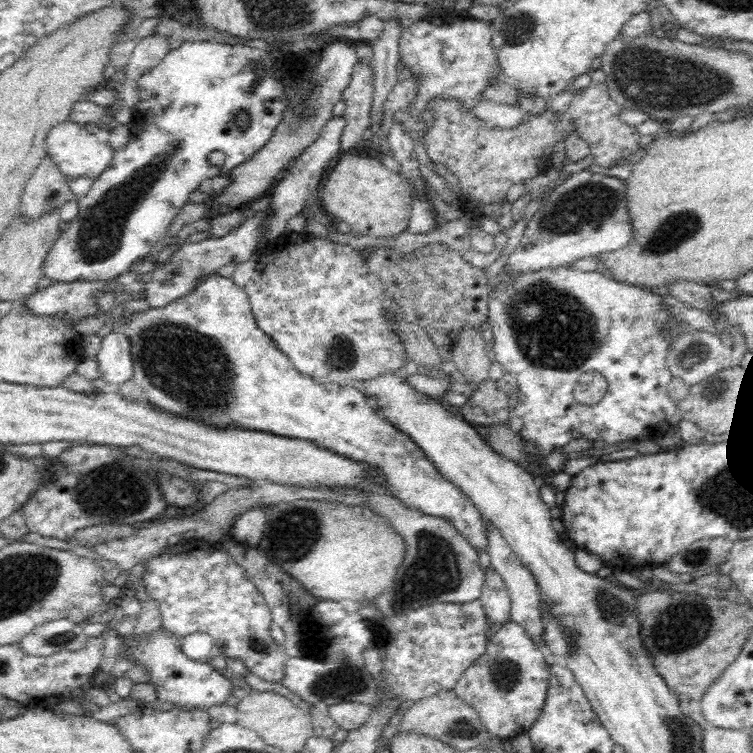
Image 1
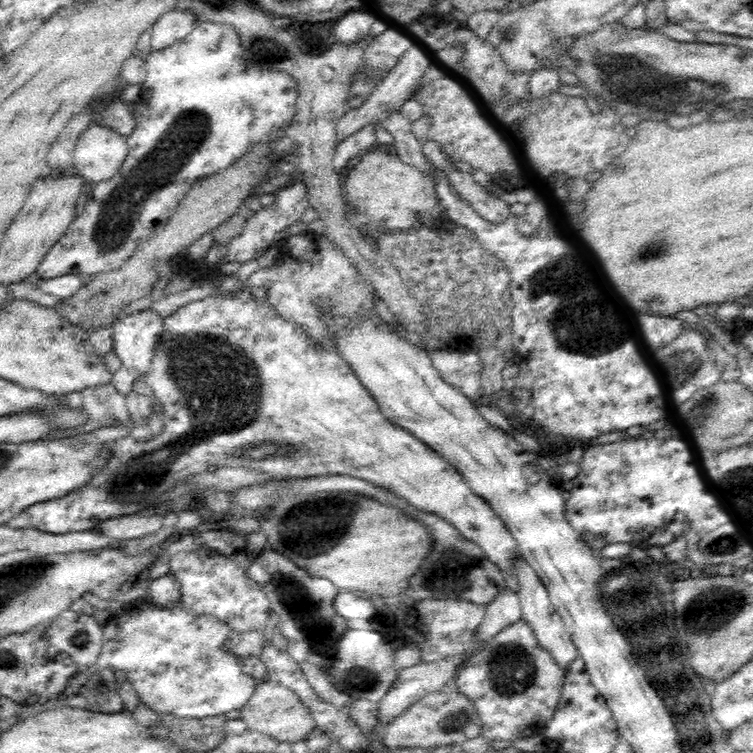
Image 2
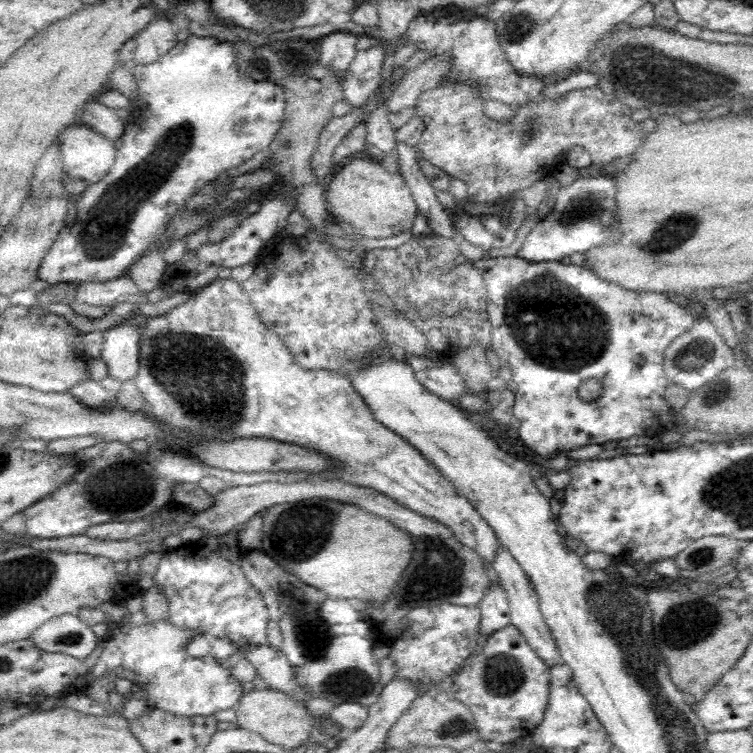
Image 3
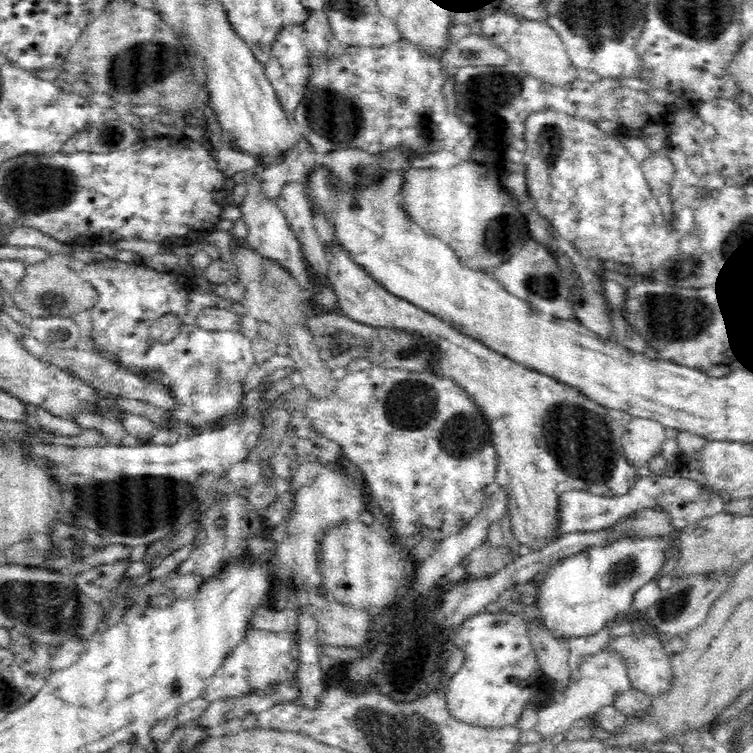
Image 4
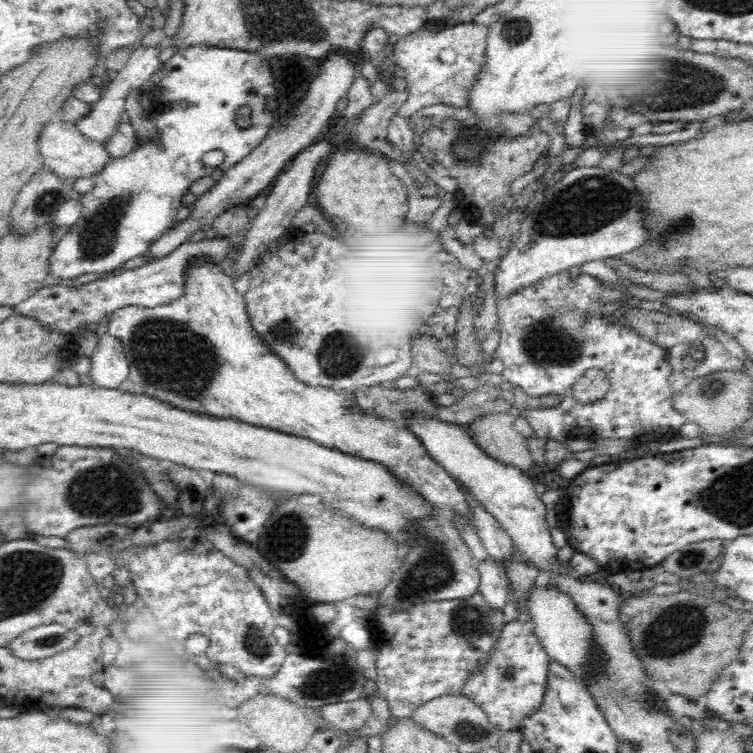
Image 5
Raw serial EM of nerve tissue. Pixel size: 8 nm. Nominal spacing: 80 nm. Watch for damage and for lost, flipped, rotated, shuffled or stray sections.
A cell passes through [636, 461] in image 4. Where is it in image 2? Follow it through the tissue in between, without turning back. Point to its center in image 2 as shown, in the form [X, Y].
[134, 337]

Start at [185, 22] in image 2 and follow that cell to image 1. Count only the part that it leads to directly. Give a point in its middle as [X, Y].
[149, 53]

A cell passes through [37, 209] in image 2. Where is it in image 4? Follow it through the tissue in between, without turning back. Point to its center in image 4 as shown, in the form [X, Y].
[715, 544]

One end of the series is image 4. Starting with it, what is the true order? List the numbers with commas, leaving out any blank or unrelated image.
4, 5, 1, 3, 2

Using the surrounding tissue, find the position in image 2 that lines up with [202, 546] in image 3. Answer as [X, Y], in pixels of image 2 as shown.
[207, 542]

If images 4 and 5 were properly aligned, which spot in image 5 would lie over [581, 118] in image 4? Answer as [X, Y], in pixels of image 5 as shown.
[226, 670]

